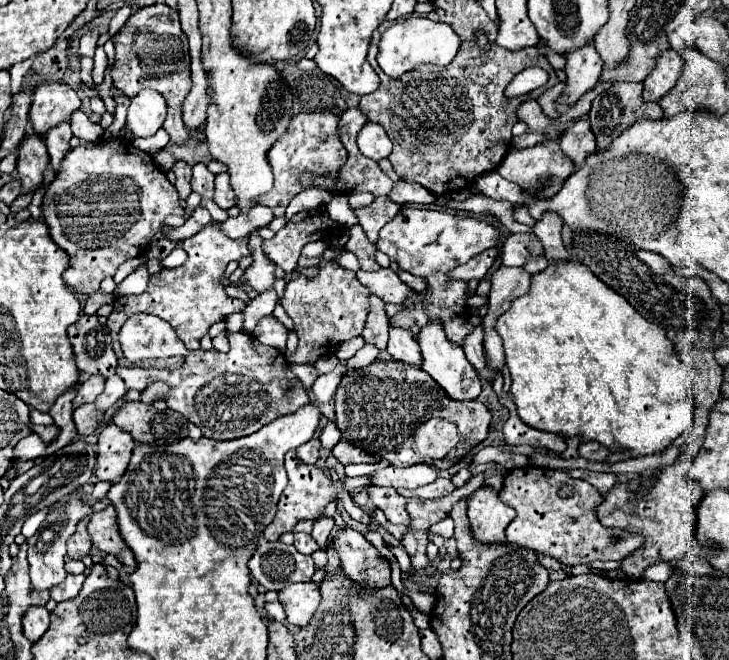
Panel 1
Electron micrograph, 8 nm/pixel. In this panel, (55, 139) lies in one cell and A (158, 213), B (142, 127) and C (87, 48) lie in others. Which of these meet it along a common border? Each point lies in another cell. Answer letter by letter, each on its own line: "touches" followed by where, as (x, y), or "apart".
A: touches (62, 158)
B: apart
C: apart

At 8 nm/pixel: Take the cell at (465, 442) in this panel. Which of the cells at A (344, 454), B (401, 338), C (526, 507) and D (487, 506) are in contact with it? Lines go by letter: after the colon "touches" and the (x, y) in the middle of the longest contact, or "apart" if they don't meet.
A: touches (361, 449)
B: touches (405, 361)
C: apart
D: apart

